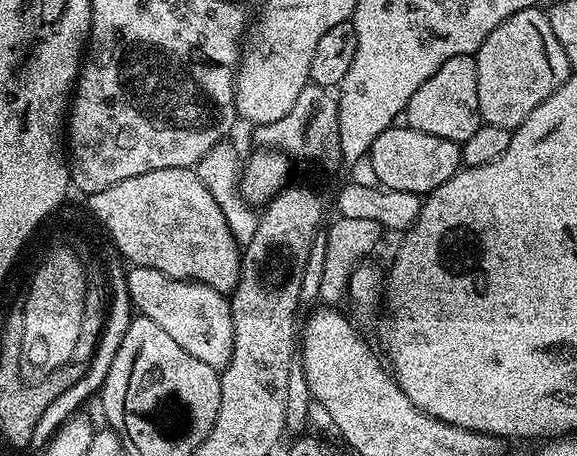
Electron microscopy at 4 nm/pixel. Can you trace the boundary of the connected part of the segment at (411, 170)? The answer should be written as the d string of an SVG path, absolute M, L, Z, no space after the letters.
M409 126L401 127L384 130L384 134L372 142L368 163L375 178L379 180L375 181L383 189L416 194L422 198L460 171L463 167L462 146L448 138L436 138L436 134L424 134Z

